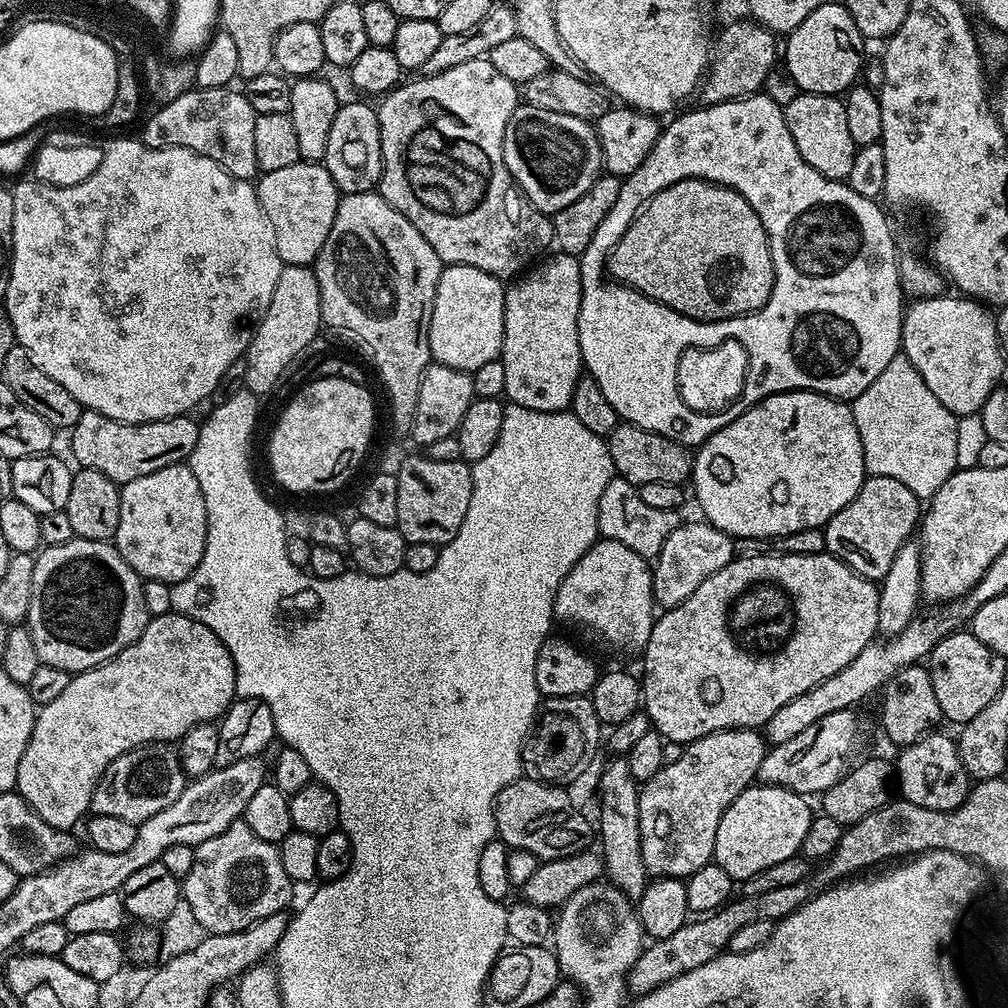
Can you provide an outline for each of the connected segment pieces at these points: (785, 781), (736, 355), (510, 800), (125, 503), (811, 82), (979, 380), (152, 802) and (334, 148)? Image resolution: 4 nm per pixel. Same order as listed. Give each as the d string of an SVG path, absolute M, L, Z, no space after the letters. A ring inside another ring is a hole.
M851 708L834 710L834 714L826 714L826 718L818 718L818 722L813 722L807 730L802 730L802 734L790 738L790 742L771 745L762 758L762 766L758 766L756 780L762 784L777 784L783 788L789 788L799 792L805 798L811 797L811 792L824 793L827 788L834 786L834 782L842 779L853 763L852 755L855 754L856 743L860 740L860 716L858 713L859 711Z
M738 342L726 346L694 346L694 350L684 350L678 368L680 390L684 398L696 408L697 414L708 416L724 415L737 404L744 403L744 374L746 371L746 353Z
M521 778L503 788L496 799L496 836L509 849L530 850L542 862L566 858L589 847L594 840L594 824L572 805L565 789L540 780Z
M187 463L162 466L162 470L134 478L120 488L120 513L114 543L124 561L144 580L161 580L174 585L189 576L194 566L202 562L207 529L208 515L206 502L202 498L202 486L198 486L198 478L194 478Z
M825 2L818 6L792 32L787 33L788 45L782 48L782 64L790 78L798 82L801 92L840 96L857 83L856 75L864 64L866 37L858 30L854 18L843 3Z
M941 294L916 298L907 305L900 346L907 360L922 374L922 382L930 386L934 398L956 417L979 413L987 398L1001 383L1006 357L1000 352L993 313L983 303L960 294Z
M153 742L119 756L102 774L92 795L91 811L111 814L113 818L126 818L126 822L139 826L146 818L154 818L158 810L170 806L182 794L186 777L180 764L179 751L171 743Z
M341 103L334 122L330 125L330 139L326 142L326 154L322 161L334 178L341 193L370 192L379 185L382 174L382 142L378 111L368 104Z

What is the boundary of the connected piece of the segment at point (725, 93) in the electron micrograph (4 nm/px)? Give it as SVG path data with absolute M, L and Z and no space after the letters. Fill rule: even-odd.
M750 18L727 24L720 32L719 42L717 46L715 43L714 55L700 88L701 101L705 105L757 95L763 89L766 75L772 72L778 60L775 33Z

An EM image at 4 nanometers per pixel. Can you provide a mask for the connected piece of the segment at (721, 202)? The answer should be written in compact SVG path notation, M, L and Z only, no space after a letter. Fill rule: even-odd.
M683 180L650 198L650 202L630 222L626 234L614 246L614 250L608 254L606 272L613 281L627 284L636 292L649 296L652 300L658 300L667 308L673 308L678 314L689 316L692 320L729 320L735 316L746 316L762 308L770 298L772 287L776 281L776 271L772 265L772 251L768 245L768 235L762 226L762 218L754 214L754 206L742 198L740 192L735 192L732 187L725 187L723 184L710 184L706 180Z

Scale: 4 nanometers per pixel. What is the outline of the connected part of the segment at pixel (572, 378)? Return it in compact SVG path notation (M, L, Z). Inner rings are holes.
M557 251L529 267L504 293L504 351L506 366L504 396L526 410L563 412L571 409L574 390L582 379L584 359L578 342L578 310L582 302L582 270L579 259Z

